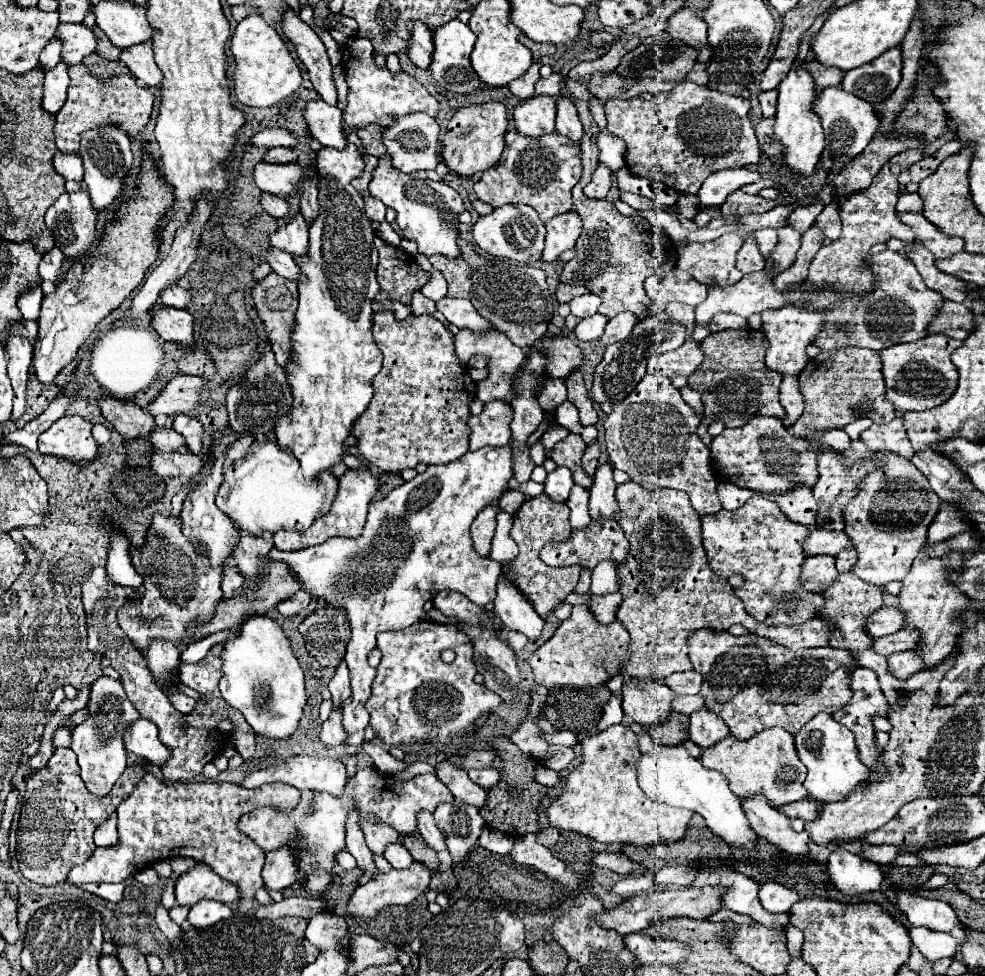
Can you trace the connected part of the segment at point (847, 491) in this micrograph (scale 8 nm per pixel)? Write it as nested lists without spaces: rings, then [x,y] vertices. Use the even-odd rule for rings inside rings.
[[[822,452],[818,456],[818,472],[820,478],[812,488],[812,496],[818,502],[818,514],[816,514],[816,524],[818,528],[824,530],[836,530],[842,532],[844,524],[842,524],[842,504],[846,504],[846,500],[852,500],[856,496],[856,482],[860,480],[860,476],[866,476],[866,472],[878,468],[878,462],[872,460],[864,460],[862,464],[852,464],[850,468],[844,468],[840,462],[840,454],[836,452]]]

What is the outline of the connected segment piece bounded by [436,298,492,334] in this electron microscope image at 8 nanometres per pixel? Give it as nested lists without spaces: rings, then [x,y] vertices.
[[[442,298],[436,302],[436,310],[442,312],[450,324],[456,324],[458,328],[470,328],[476,334],[482,334],[492,328],[490,322],[482,320],[482,316],[478,316],[478,312],[474,312],[474,306],[468,300]]]

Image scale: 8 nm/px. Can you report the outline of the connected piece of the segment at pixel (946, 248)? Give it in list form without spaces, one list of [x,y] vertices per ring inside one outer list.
[[[902,212],[898,214],[900,222],[908,224],[914,228],[916,236],[922,240],[922,244],[936,256],[952,256],[956,252],[962,252],[962,240],[958,238],[948,238],[942,232],[938,232],[938,228],[934,228],[934,224],[930,224],[922,214],[912,214],[912,212]]]

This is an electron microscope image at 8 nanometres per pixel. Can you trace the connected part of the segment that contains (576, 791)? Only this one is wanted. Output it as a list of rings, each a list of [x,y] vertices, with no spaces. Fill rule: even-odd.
[[[624,724],[584,738],[582,762],[570,770],[564,782],[564,792],[546,810],[550,826],[558,832],[580,832],[596,842],[650,848],[682,840],[692,812],[650,800],[640,790],[634,776],[634,756],[638,756],[638,738]]]

